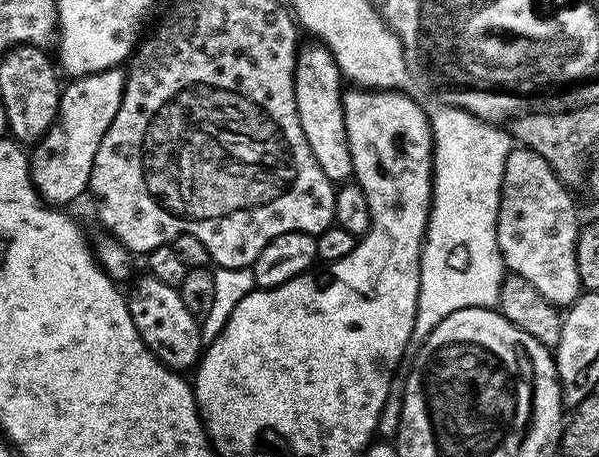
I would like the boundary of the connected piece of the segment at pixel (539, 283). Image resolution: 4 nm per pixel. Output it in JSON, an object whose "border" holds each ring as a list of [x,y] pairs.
{"border":[[[524,147],[509,150],[507,163],[503,167],[501,202],[497,216],[497,242],[501,258],[504,259],[509,273],[517,273],[527,279],[527,283],[531,283],[531,287],[535,287],[535,291],[539,291],[543,299],[558,307],[572,305],[582,292],[575,263],[579,220],[577,221],[577,209],[573,206],[573,197],[569,193],[572,192],[558,179],[547,159],[543,159],[543,155]]]}

